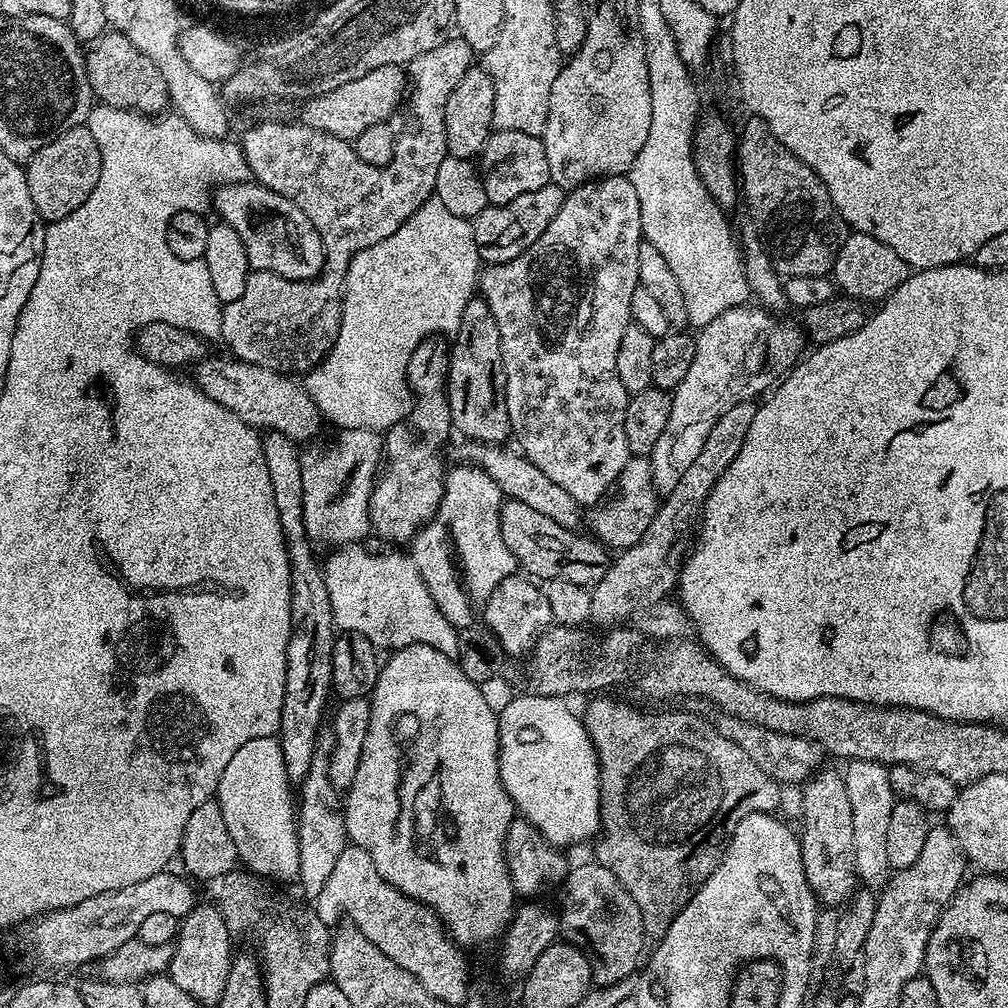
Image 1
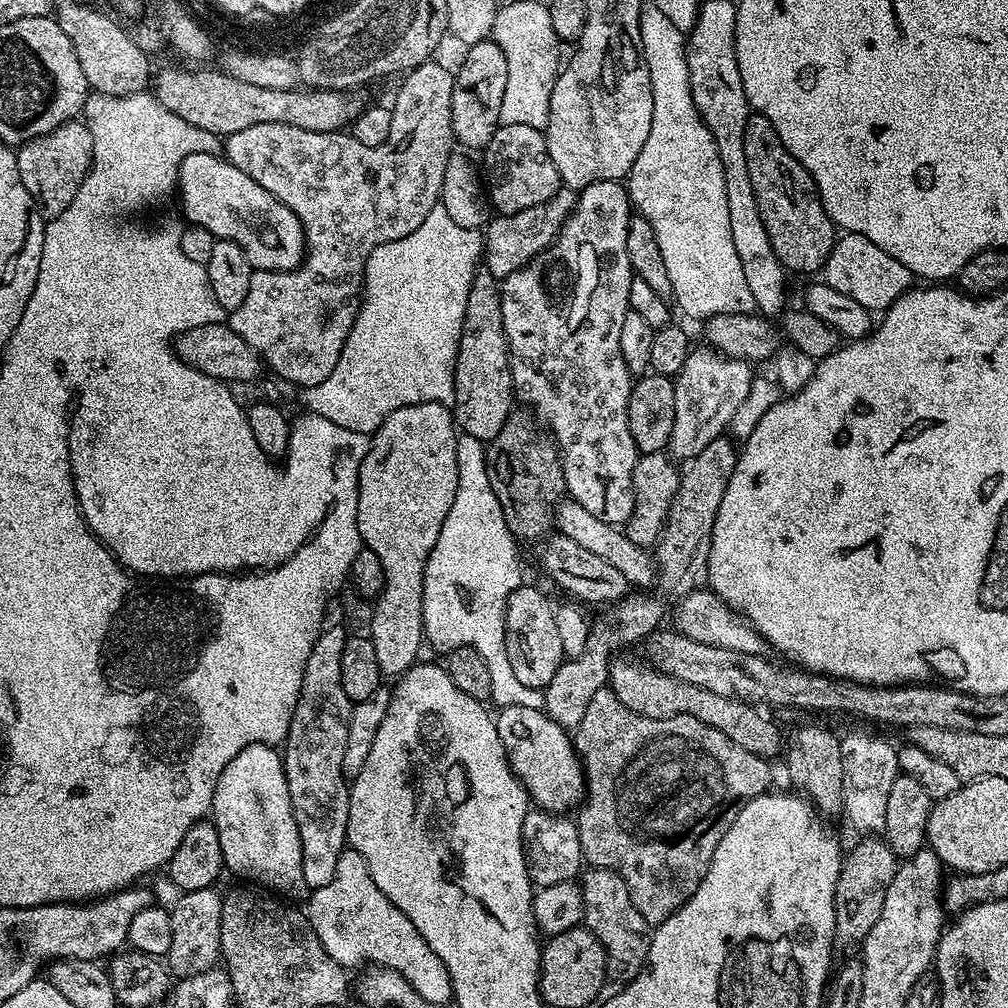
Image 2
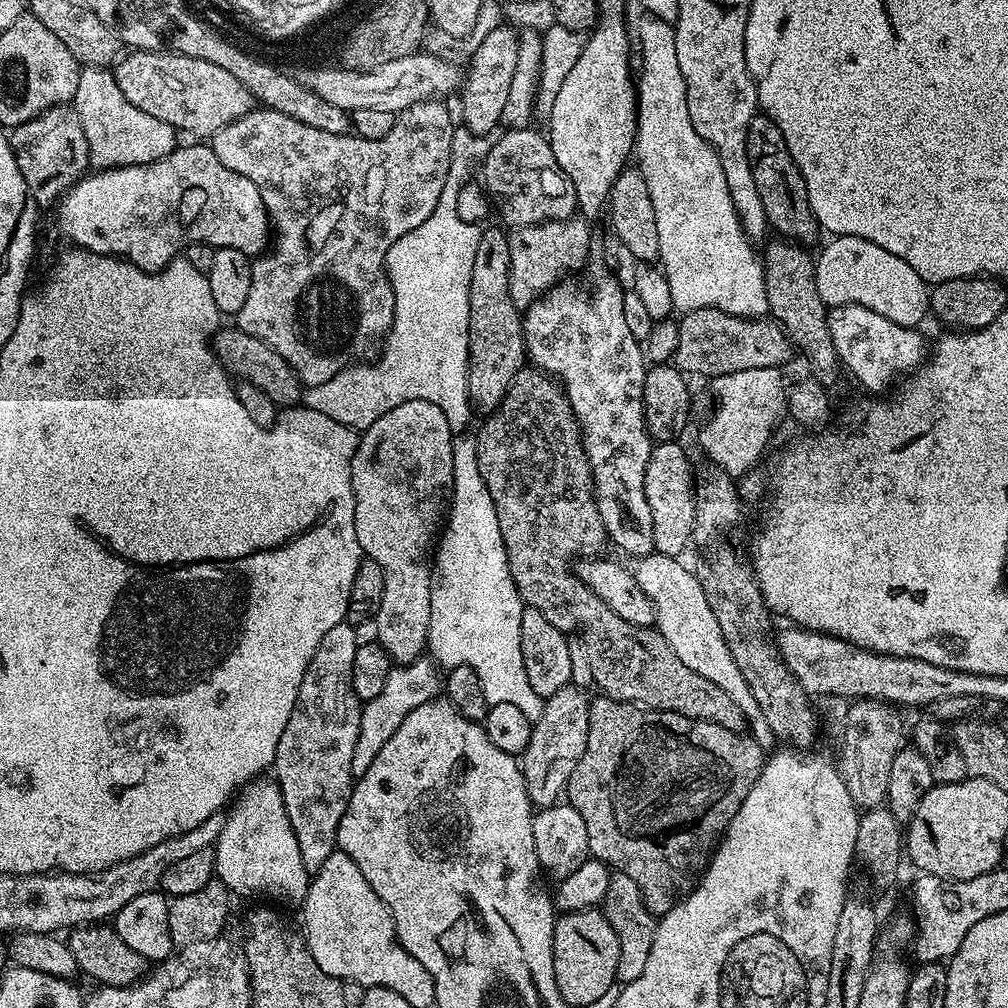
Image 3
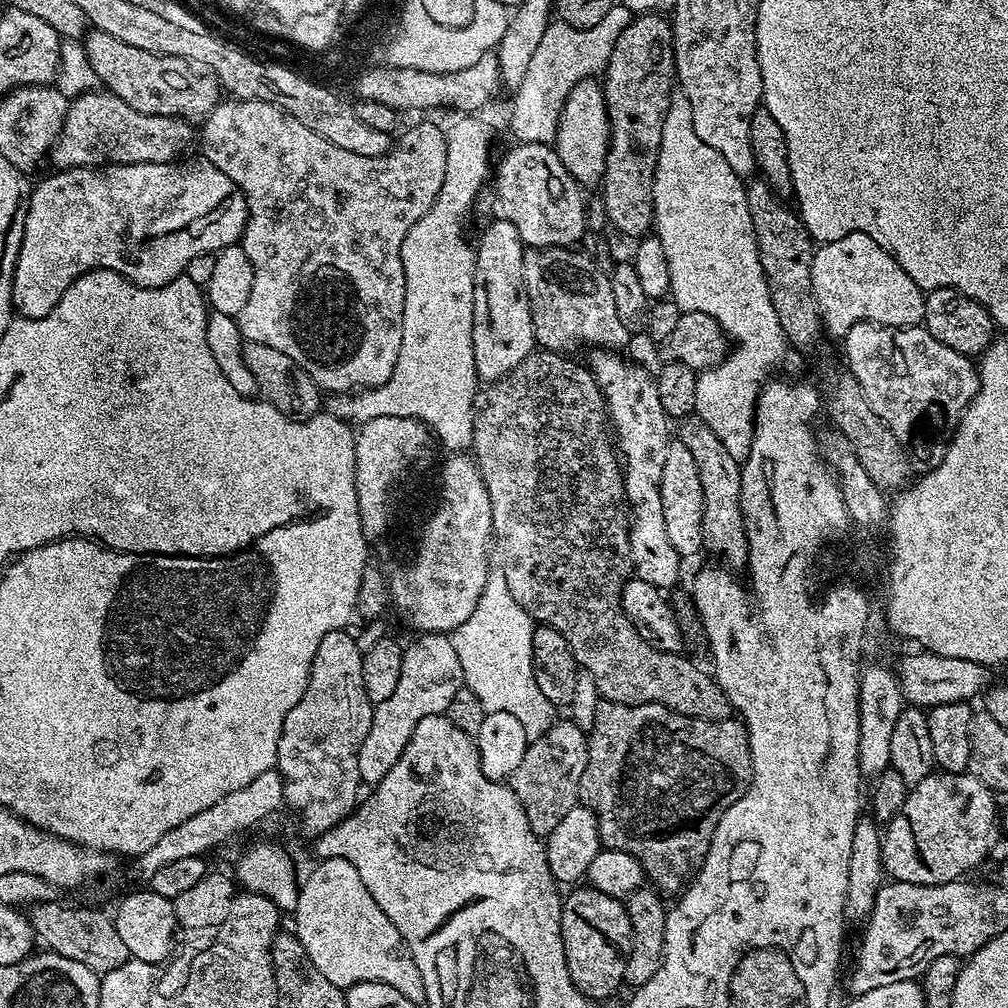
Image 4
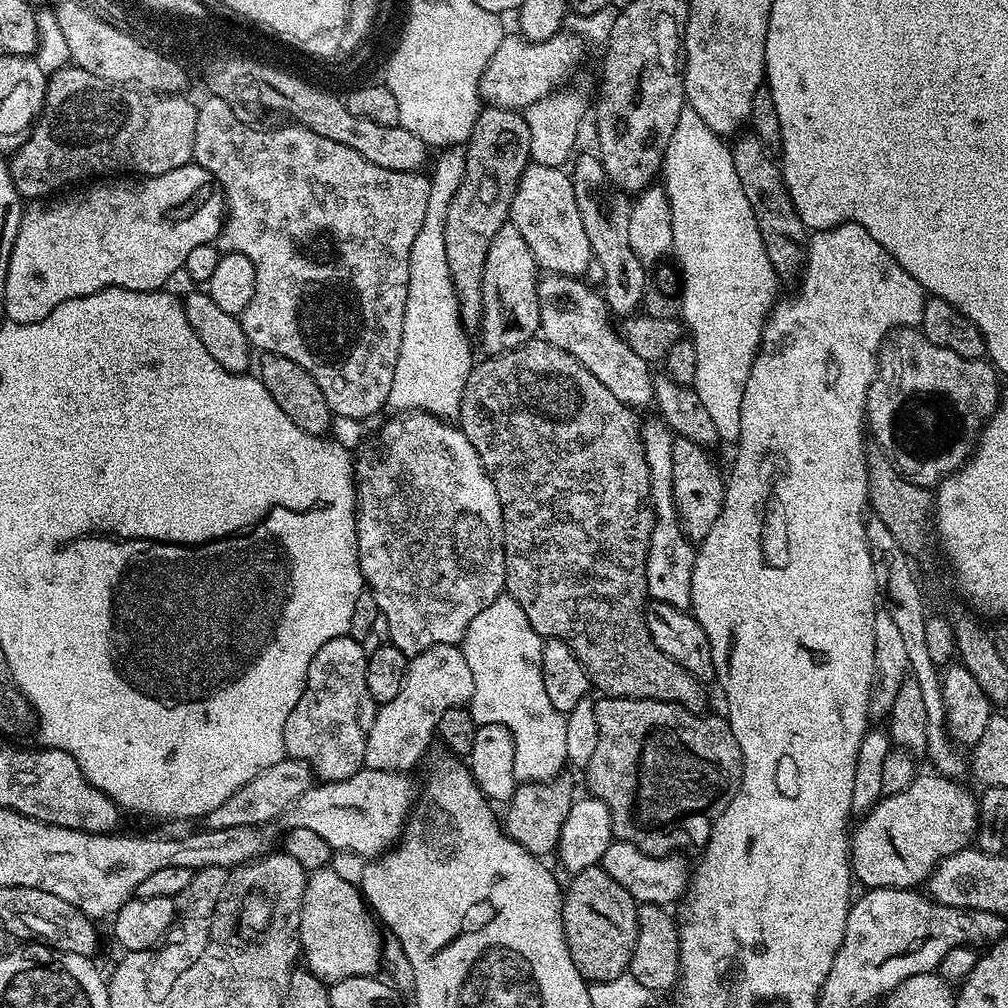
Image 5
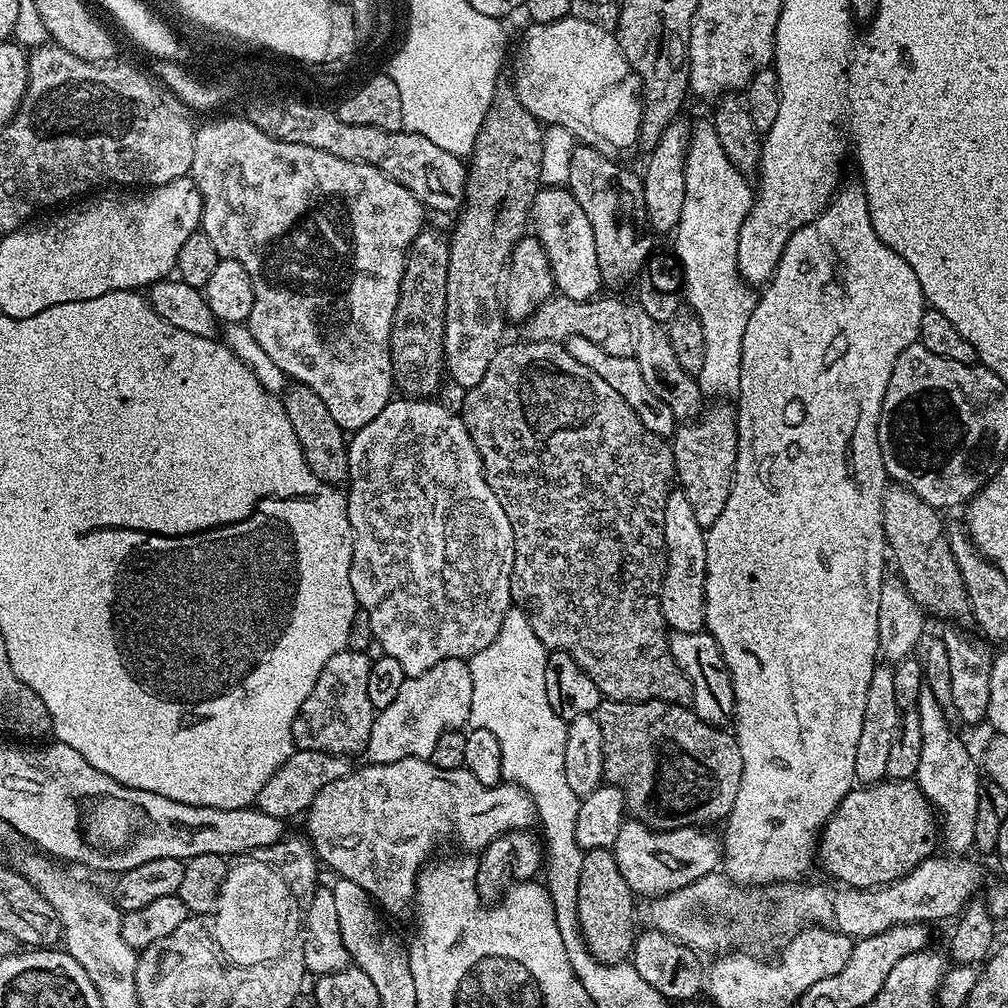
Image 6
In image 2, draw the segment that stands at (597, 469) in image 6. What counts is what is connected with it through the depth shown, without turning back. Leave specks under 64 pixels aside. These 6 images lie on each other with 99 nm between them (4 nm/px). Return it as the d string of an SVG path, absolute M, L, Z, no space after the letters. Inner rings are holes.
M509 419L497 436L487 441L484 453L486 474L513 537L520 542L539 541L549 531L547 528L554 524L553 513L548 513L548 503L559 501L565 495L564 471L555 443L550 442L539 427L531 428L516 419ZM620 658L611 661L608 670L608 684L612 692L620 701L630 710L634 710L638 714L642 714L646 718L670 718L671 716L689 716L690 718L698 718L698 722L706 722L706 726L714 726L714 730L722 730L722 734L726 734L726 738L730 738L730 742L734 742L738 746L742 746L742 750L750 750L750 754L756 754L765 758L772 758L776 751L781 751L782 736L780 740L780 732L776 729L776 724L768 716L763 716L763 711L757 710L753 705L746 704L742 700L731 700L722 694L710 694L710 690L702 690L702 686L694 686L685 680L679 680L673 676L667 676L661 672L657 672L655 668L644 664L627 664Z

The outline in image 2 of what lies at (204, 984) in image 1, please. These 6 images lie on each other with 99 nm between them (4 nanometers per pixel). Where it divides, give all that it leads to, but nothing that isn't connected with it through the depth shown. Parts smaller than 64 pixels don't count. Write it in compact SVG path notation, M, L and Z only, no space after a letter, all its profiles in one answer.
M215 887L194 890L177 895L176 905L170 911L170 950L166 963L176 978L193 976L217 967L220 955L220 923L222 922L222 896Z

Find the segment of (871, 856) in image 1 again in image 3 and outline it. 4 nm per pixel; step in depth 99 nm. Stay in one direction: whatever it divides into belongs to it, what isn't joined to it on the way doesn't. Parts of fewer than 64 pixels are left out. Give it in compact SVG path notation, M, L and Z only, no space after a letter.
M860 698L848 708L844 716L844 741L840 744L838 767L844 775L846 788L850 790L850 798L854 798L857 809L867 810L879 808L887 801L886 786L890 786L890 765L894 762L894 754L906 740L906 724L900 721L900 716L892 704L873 698Z

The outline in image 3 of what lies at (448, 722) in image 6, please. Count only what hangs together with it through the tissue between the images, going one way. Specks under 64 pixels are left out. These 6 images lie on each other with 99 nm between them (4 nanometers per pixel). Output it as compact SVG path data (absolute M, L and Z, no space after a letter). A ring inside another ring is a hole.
M417 658L409 664L397 663L390 670L382 691L374 698L363 701L361 710L361 729L358 730L358 740L354 747L353 756L353 777L359 778L370 770L370 762L378 758L378 750L390 742L394 730L402 726L406 714L410 710L416 710L428 700L435 700L442 692L442 672L431 659ZM425 659L425 660L424 660Z

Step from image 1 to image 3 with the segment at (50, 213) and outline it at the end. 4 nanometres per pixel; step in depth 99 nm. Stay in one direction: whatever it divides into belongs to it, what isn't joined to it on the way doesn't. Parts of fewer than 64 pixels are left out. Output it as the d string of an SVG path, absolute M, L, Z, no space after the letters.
M68 104L46 110L30 122L11 129L8 141L18 162L18 170L22 170L22 178L26 178L29 197L39 207L53 207L89 171L90 153L86 130L82 130L80 115Z

